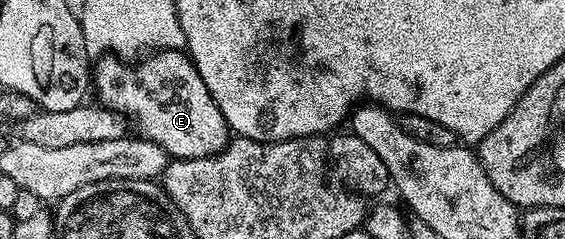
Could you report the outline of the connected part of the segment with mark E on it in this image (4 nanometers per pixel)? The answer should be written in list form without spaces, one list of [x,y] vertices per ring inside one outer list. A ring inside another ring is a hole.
[[[164,48],[163,51],[146,55],[136,62],[126,62],[122,57],[106,54],[92,65],[91,84],[95,92],[97,88],[96,99],[104,107],[120,112],[126,121],[131,122],[132,127],[133,124],[137,127],[134,129],[140,135],[163,146],[163,150],[174,160],[207,158],[216,152],[222,152],[229,145],[229,123],[223,118],[219,106],[215,106],[203,78],[199,78],[199,70],[195,70],[193,61],[184,51]]]

